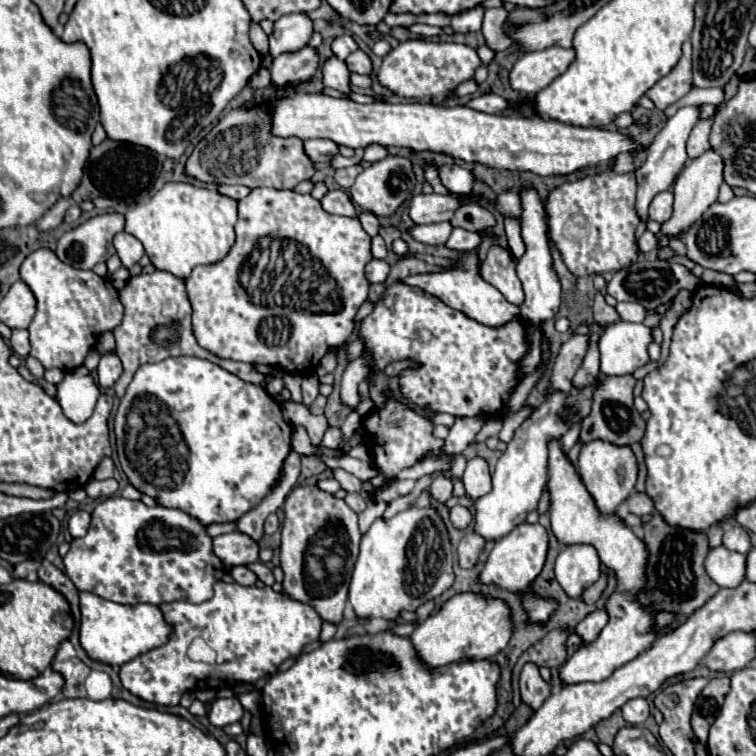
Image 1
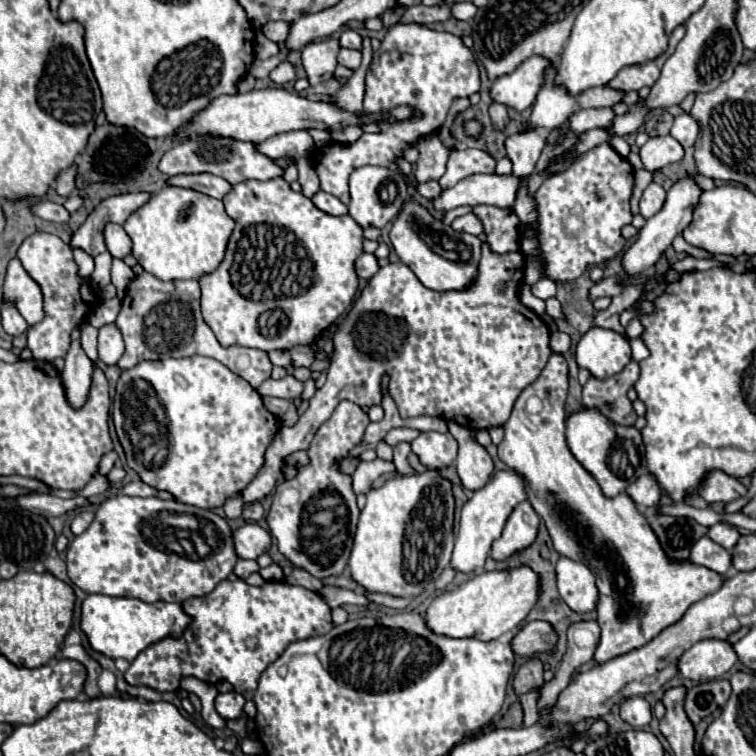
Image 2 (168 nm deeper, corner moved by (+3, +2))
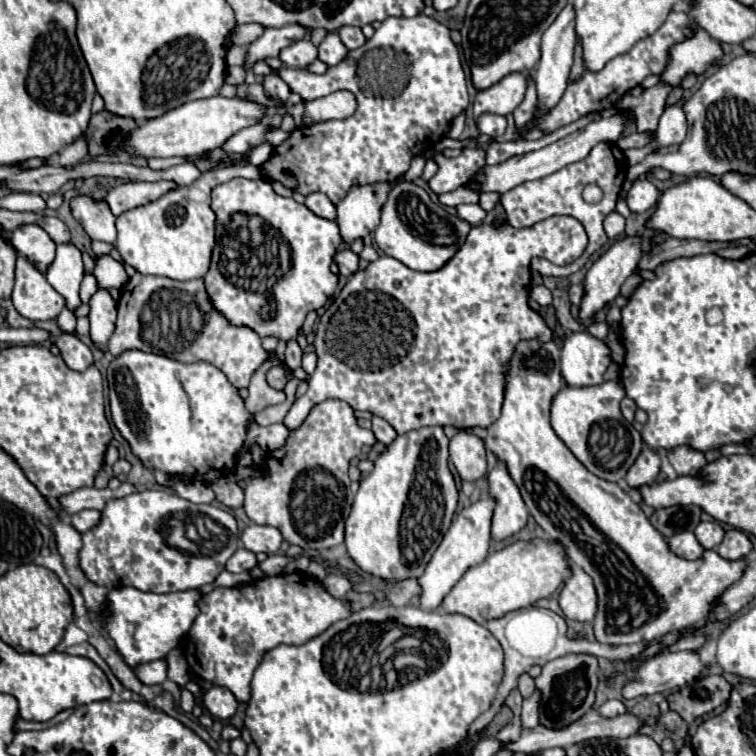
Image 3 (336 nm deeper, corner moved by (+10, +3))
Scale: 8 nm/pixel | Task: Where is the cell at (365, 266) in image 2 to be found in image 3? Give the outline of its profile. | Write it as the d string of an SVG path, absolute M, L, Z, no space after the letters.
M349 249L337 251L333 259L335 259L337 267L339 267L339 275L343 275L343 277L351 277L351 275L357 271L359 255L355 255L353 251L349 251Z

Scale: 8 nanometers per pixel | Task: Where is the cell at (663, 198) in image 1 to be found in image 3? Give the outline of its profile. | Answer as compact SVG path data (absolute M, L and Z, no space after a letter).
M637 179L631 185L631 189L629 189L627 197L625 197L625 201L627 201L627 205L629 205L629 209L633 213L643 213L643 211L655 207L657 199L659 199L657 187L647 179Z

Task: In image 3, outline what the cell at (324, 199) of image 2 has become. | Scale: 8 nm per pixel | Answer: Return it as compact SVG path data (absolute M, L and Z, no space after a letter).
M311 193L305 197L305 205L319 217L335 219L335 205L323 193Z

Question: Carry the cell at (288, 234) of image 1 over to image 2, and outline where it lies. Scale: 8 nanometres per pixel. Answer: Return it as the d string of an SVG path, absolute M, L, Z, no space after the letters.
M272 178L266 182L246 180L234 184L222 202L228 216L236 222L236 228L220 266L198 280L202 290L200 310L204 322L212 328L222 346L244 346L270 352L290 350L298 344L312 344L346 312L346 308L352 306L356 298L358 276L354 262L362 254L362 226L348 214L330 216L318 210L310 198L302 192L294 192L284 178Z

